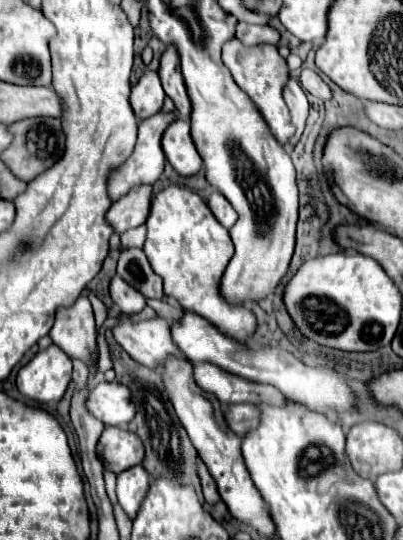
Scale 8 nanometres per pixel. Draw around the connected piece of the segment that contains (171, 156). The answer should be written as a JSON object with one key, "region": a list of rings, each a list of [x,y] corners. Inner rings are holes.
{"region":[[[175,117],[173,123],[169,123],[169,127],[165,129],[161,143],[167,161],[179,175],[195,175],[203,169],[203,159],[199,157],[189,135],[189,121]]]}

